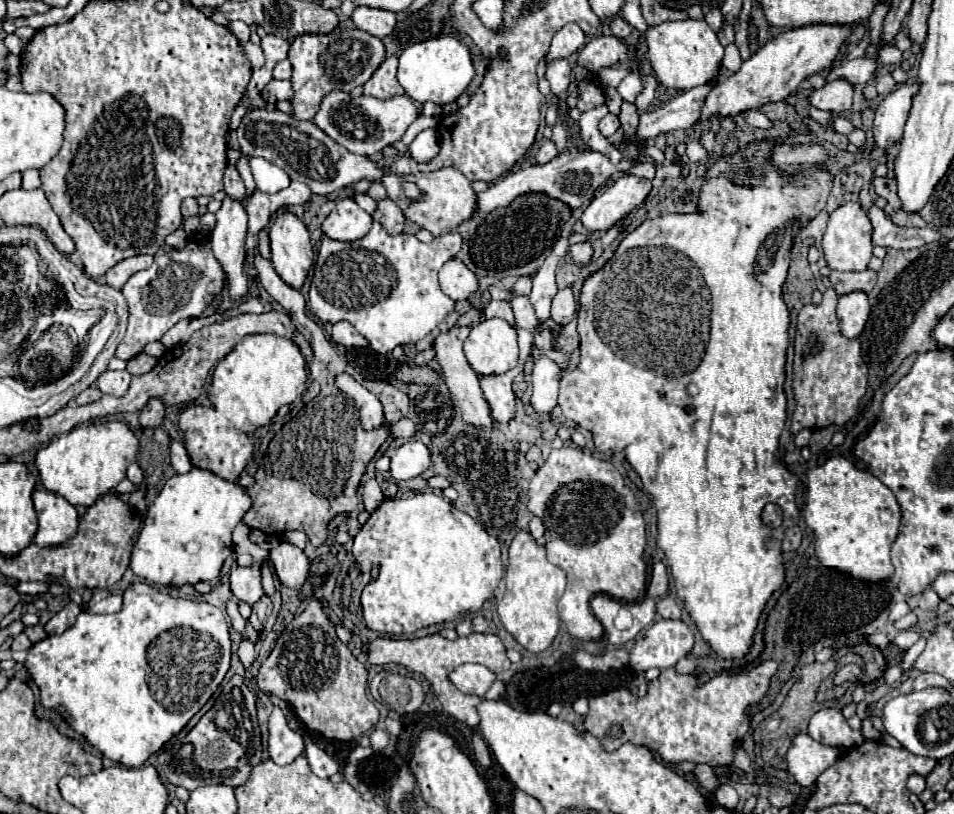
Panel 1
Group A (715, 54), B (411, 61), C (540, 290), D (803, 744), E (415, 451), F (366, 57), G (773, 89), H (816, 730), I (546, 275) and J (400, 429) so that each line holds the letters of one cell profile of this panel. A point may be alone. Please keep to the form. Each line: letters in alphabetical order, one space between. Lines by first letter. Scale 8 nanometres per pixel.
A
B
C I
D
E
F
G
H
J

